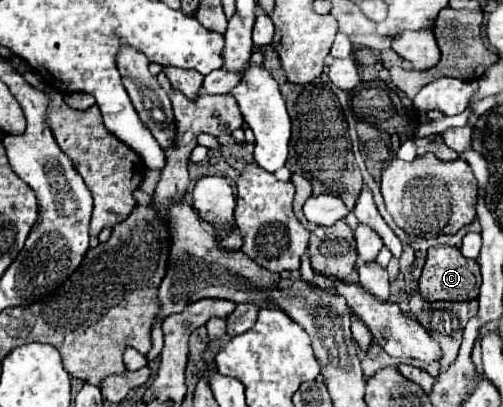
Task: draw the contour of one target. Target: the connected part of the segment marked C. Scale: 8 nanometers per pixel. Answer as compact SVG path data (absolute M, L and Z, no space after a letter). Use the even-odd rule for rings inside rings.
M436 245L428 249L428 259L420 277L420 293L428 301L472 301L478 299L480 267L476 261L466 259L456 247Z

